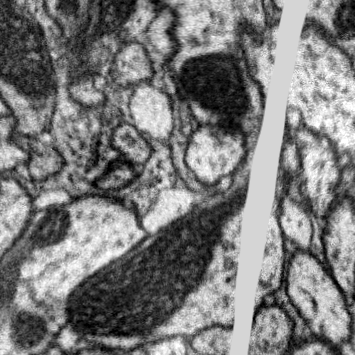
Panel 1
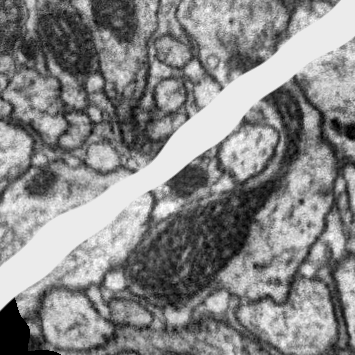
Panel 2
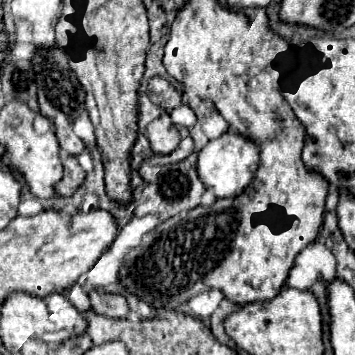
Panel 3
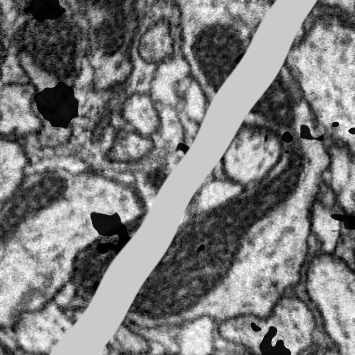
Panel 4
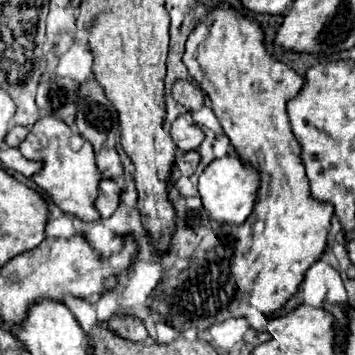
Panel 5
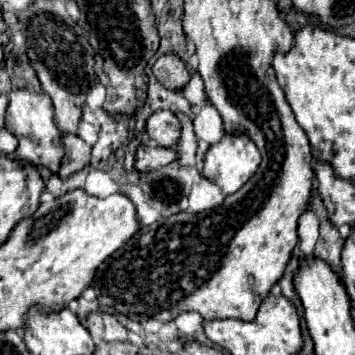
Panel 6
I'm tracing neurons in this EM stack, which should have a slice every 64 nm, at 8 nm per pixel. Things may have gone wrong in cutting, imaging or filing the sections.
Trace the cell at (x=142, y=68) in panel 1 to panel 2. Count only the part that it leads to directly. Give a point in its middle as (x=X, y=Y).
(x=171, y=52)

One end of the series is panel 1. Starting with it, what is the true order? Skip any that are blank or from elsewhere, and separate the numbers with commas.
1, 4, 6, 2, 3, 5

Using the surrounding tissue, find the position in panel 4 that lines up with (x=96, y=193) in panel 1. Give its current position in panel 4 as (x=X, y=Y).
(x=94, y=161)

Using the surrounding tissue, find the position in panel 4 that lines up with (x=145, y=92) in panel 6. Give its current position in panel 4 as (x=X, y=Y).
(x=132, y=74)

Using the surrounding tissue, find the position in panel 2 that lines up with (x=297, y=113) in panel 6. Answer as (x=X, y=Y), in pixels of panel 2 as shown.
(x=313, y=95)

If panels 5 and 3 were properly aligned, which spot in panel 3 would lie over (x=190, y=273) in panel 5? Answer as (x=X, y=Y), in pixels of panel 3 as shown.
(x=171, y=239)

